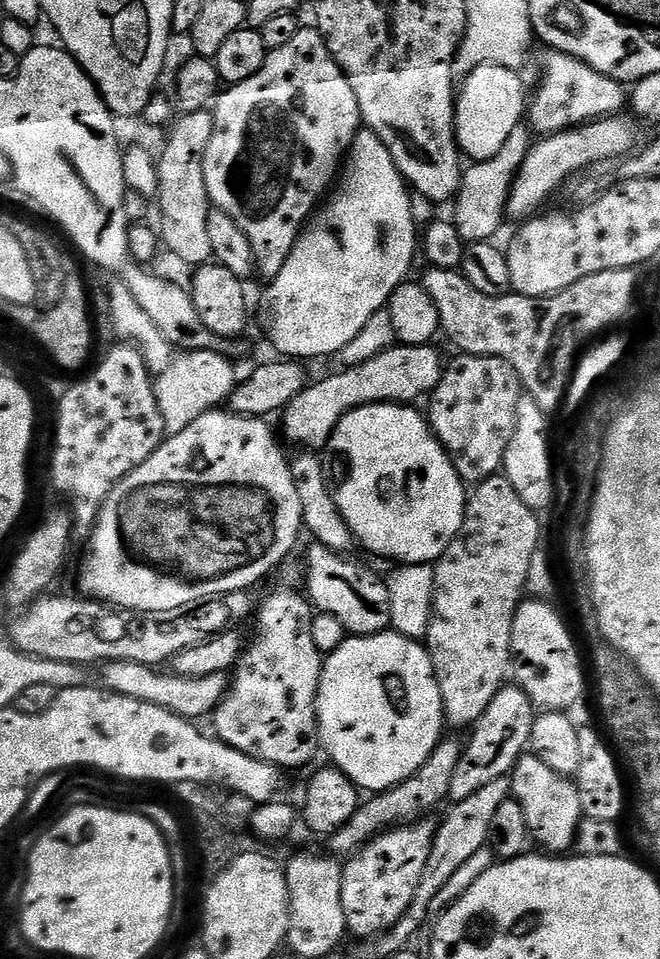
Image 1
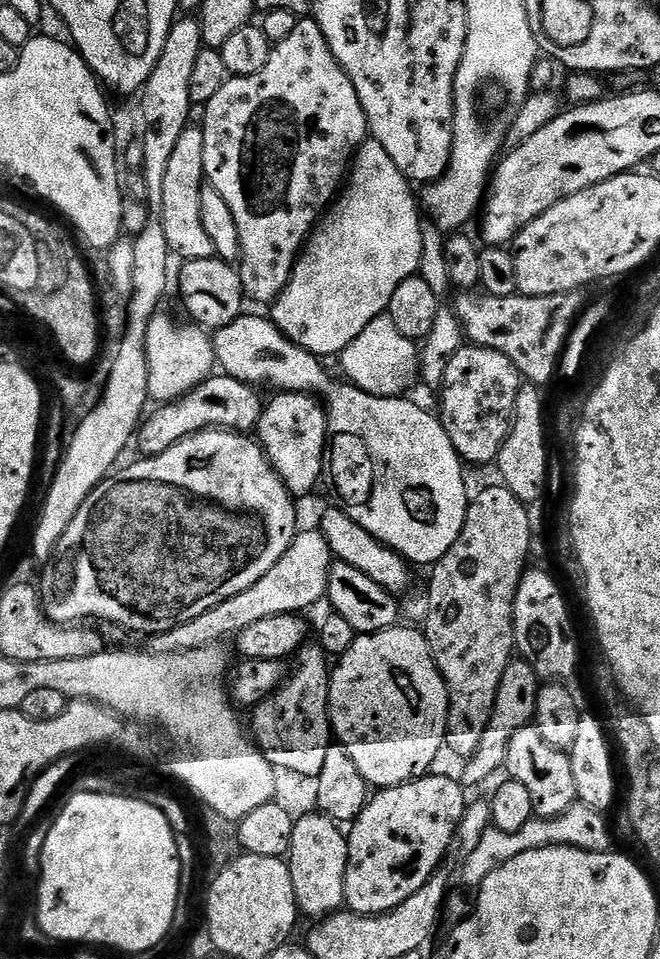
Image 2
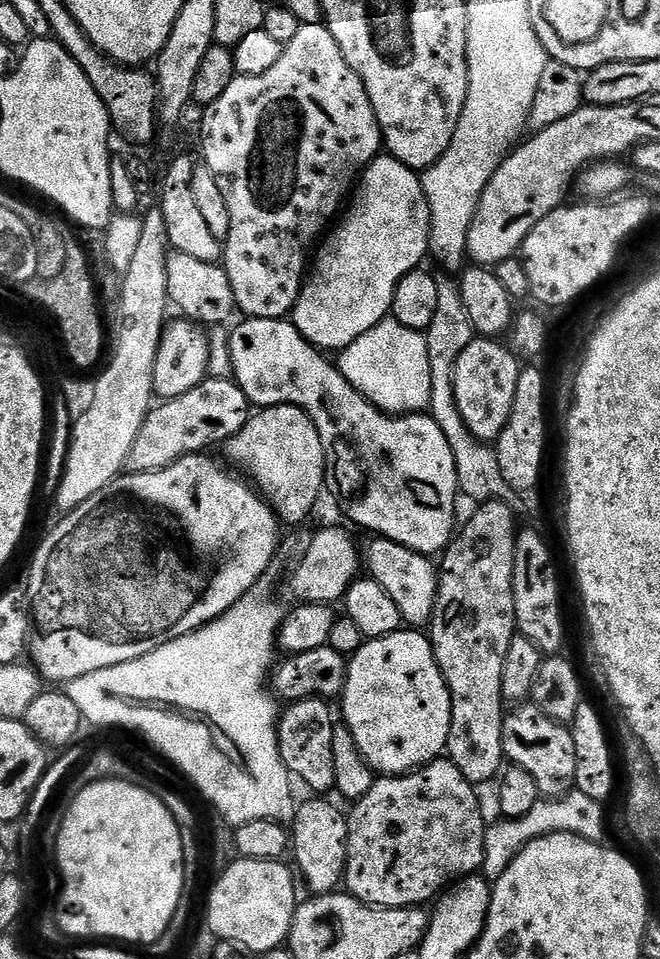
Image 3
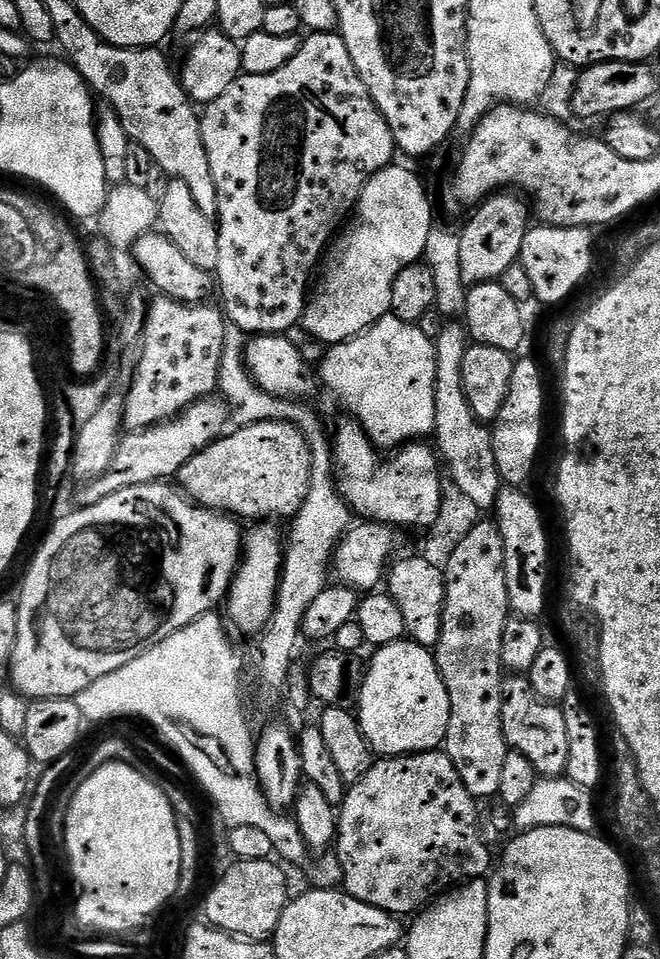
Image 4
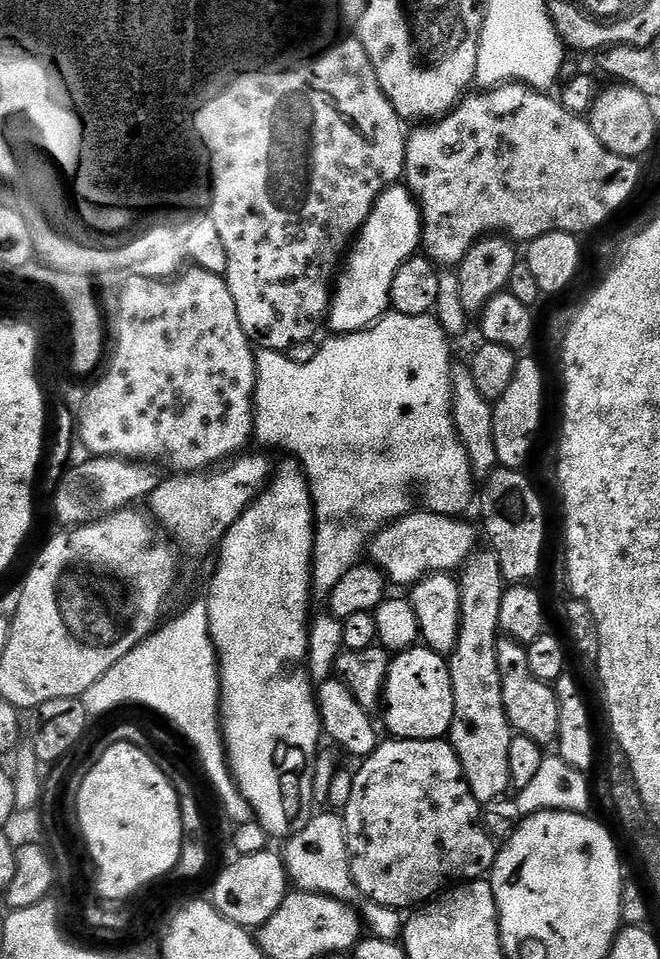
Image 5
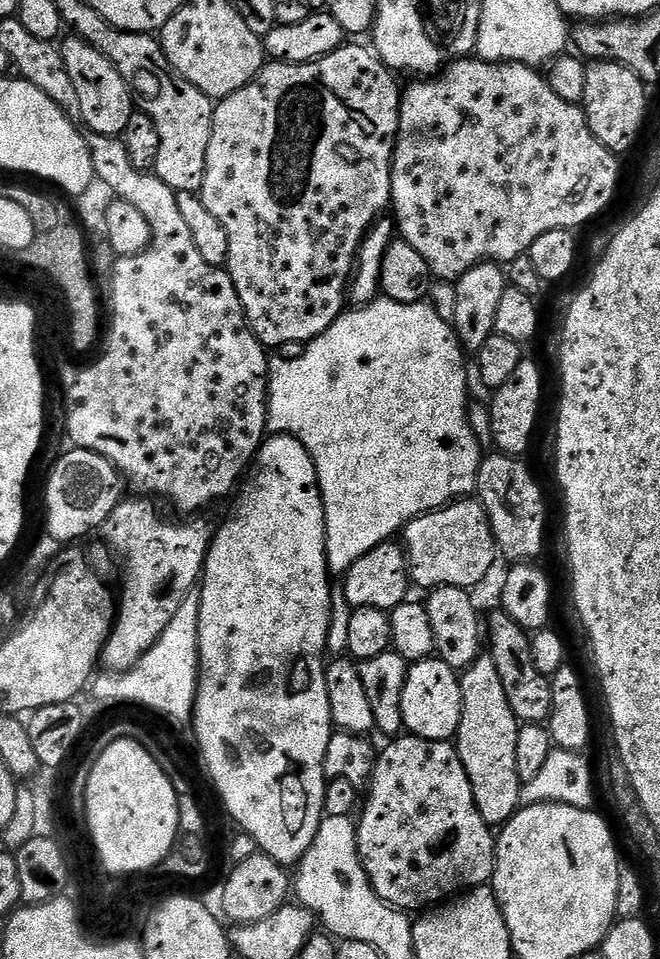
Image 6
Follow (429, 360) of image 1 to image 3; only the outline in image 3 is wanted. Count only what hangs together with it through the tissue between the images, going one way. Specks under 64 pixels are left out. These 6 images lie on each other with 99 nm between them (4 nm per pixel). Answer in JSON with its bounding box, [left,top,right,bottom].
[222,404,325,525]

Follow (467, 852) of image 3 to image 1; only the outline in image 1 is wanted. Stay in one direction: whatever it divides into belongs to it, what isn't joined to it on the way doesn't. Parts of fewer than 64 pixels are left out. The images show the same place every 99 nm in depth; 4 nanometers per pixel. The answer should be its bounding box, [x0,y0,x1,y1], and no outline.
[342,818,436,937]

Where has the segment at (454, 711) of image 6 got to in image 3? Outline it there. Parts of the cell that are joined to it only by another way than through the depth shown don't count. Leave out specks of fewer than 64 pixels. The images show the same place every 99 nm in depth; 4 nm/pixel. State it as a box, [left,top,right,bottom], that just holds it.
[343,630,452,776]

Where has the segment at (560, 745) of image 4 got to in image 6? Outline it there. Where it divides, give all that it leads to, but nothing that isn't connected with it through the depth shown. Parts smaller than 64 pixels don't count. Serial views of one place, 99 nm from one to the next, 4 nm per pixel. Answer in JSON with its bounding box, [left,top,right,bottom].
[486,610,552,725]

